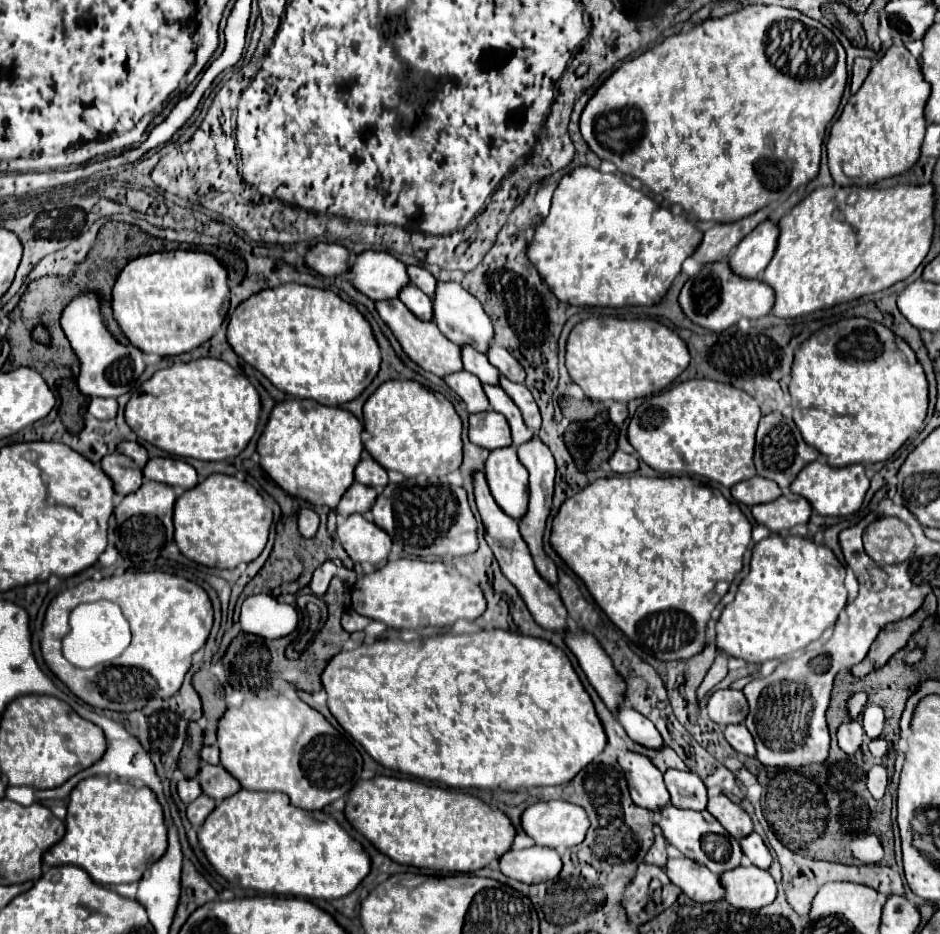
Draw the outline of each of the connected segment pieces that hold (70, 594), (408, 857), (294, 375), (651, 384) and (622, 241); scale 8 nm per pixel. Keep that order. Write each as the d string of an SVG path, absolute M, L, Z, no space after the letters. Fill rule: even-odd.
M127 571L121 577L107 577L101 581L87 579L81 585L59 593L45 613L41 631L41 653L53 675L61 679L87 705L117 713L131 713L143 709L153 697L167 699L179 691L183 677L191 667L191 655L205 645L211 625L211 601L197 583L161 571ZM95 599L109 599L121 607L125 619L131 623L133 641L121 657L105 665L97 665L95 669L83 671L73 667L61 655L61 637L69 633L67 619L73 607Z
M377 775L373 779L359 779L357 787L349 791L343 813L349 825L357 833L361 833L369 843L373 843L377 851L397 863L423 869L447 869L459 873L477 871L489 865L491 861L499 859L505 851L509 851L515 837L515 829L507 815L497 809L491 809L473 795L457 793L437 785L425 785L413 779L397 779L385 775Z
M285 283L281 287L259 291L239 303L227 325L227 341L245 363L263 373L279 391L293 397L315 399L327 407L337 407L359 397L381 365L381 351L365 317L333 291L299 283Z
M589 317L573 327L567 339L565 365L571 379L591 401L621 401L647 397L673 383L689 365L685 343L669 327L651 321Z
M575 167L571 173L563 175L563 179L559 181L555 193L553 193L553 203L551 203L551 209L549 209L549 215L537 223L535 227L535 235L531 239L531 243L527 245L527 257L529 261L537 267L541 279L547 283L549 291L553 291L553 295L557 295L559 301L565 301L569 305L579 305L579 307L637 307L637 305L657 305L669 285L673 283L673 279L677 277L677 273L681 271L681 263L693 255L693 251L699 247L703 239L703 233L695 229L695 225L691 221L687 221L683 215L673 215L669 209L653 203L647 195L643 195L641 191L629 187L621 177L617 177L615 173L601 173L593 167Z

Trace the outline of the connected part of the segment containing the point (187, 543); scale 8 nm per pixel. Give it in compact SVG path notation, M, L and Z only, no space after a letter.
M209 475L203 483L187 489L175 501L175 543L179 551L205 567L217 569L235 569L239 563L249 563L251 541L263 551L269 527L273 521L271 509L265 507L263 497L245 481L239 481L229 475Z

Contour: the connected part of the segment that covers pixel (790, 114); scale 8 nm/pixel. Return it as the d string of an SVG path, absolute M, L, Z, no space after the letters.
M749 5L735 13L729 13L719 19L707 19L703 25L697 25L689 33L679 33L673 37L667 37L663 43L655 45L653 49L627 59L621 63L619 69L615 69L595 91L595 95L587 101L583 113L581 113L581 135L591 147L593 153L597 153L599 159L607 159L617 165L617 169L625 175L637 177L645 187L649 187L653 193L663 195L673 205L681 205L685 213L695 215L699 221L717 221L717 223L731 223L739 221L769 203L777 203L783 197L789 197L797 187L807 185L811 179L819 173L819 159L821 159L821 145L827 123L833 119L843 89L847 83L847 69L845 69L845 49L841 47L839 39L829 31L825 25L817 23L815 19L801 15L801 11L775 7L775 5Z

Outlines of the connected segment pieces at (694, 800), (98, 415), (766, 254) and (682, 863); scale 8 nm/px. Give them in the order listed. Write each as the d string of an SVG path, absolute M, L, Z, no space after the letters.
M665 771L665 785L675 807L693 811L703 811L707 807L707 787L693 771Z
M91 399L87 411L95 419L113 419L117 415L117 401L115 399Z
M759 223L749 235L739 241L735 251L729 255L727 263L731 271L743 279L759 279L773 257L777 237L777 223Z
M669 857L665 873L673 885L677 885L687 897L697 903L711 903L725 897L725 889L719 885L719 877L693 859Z

